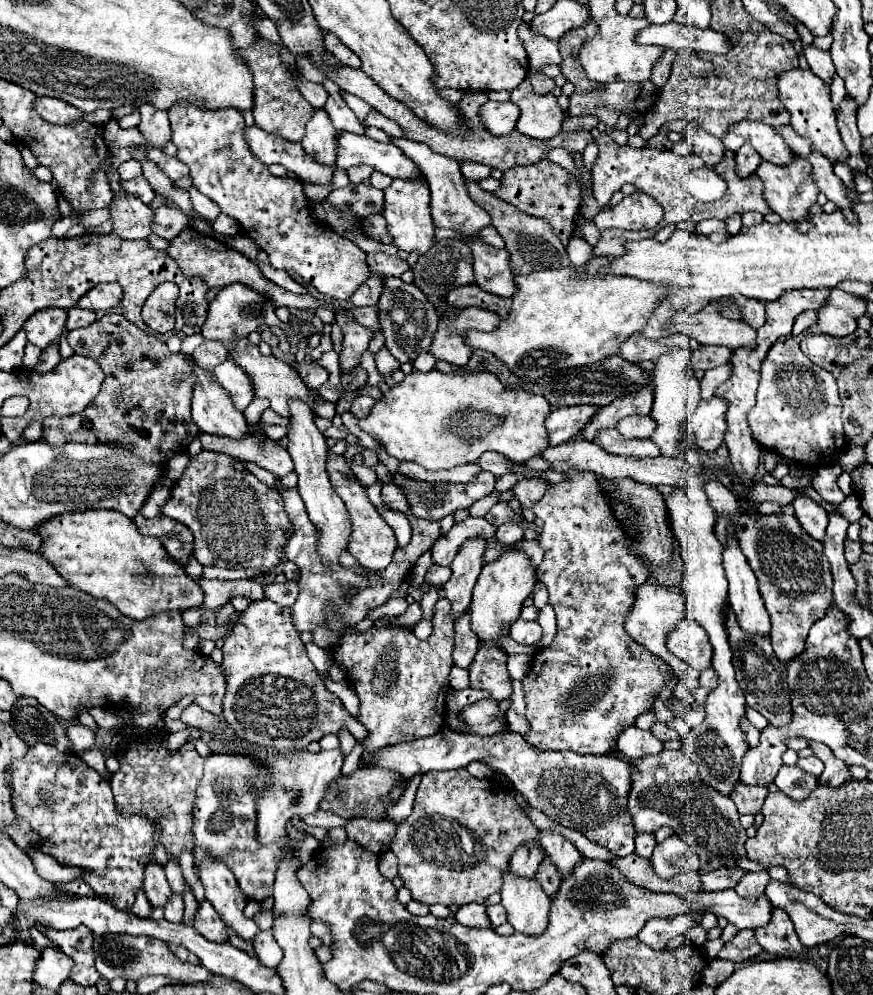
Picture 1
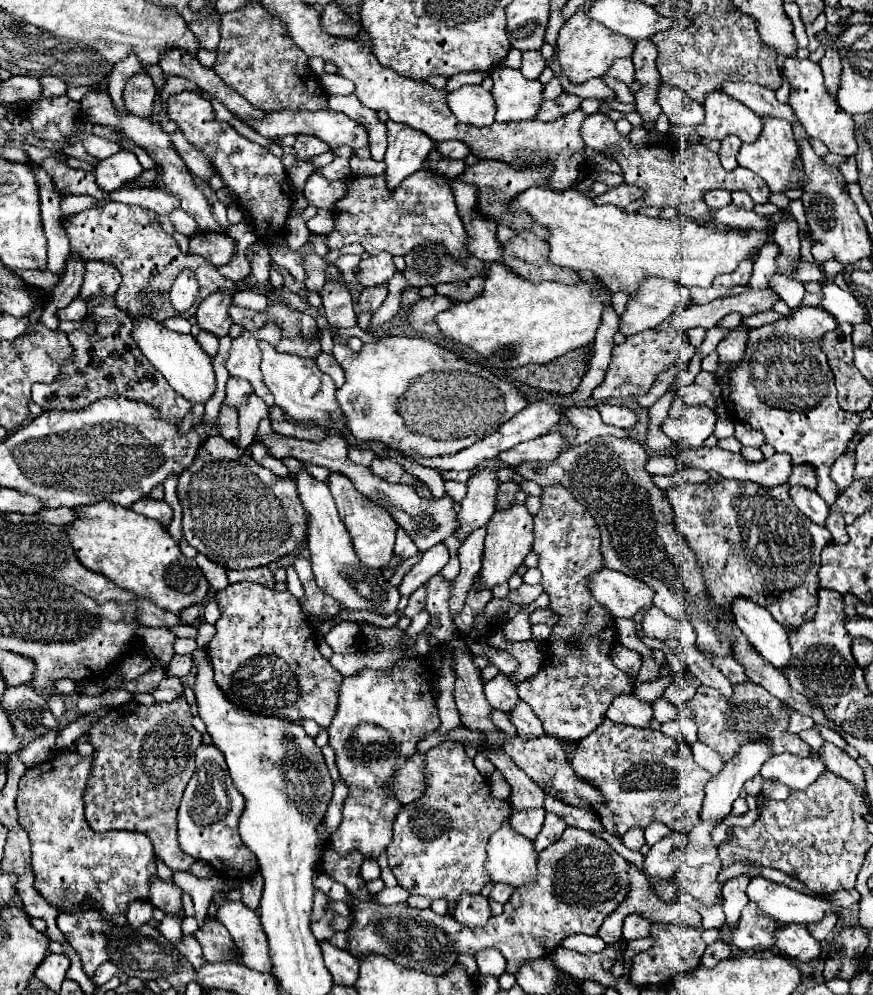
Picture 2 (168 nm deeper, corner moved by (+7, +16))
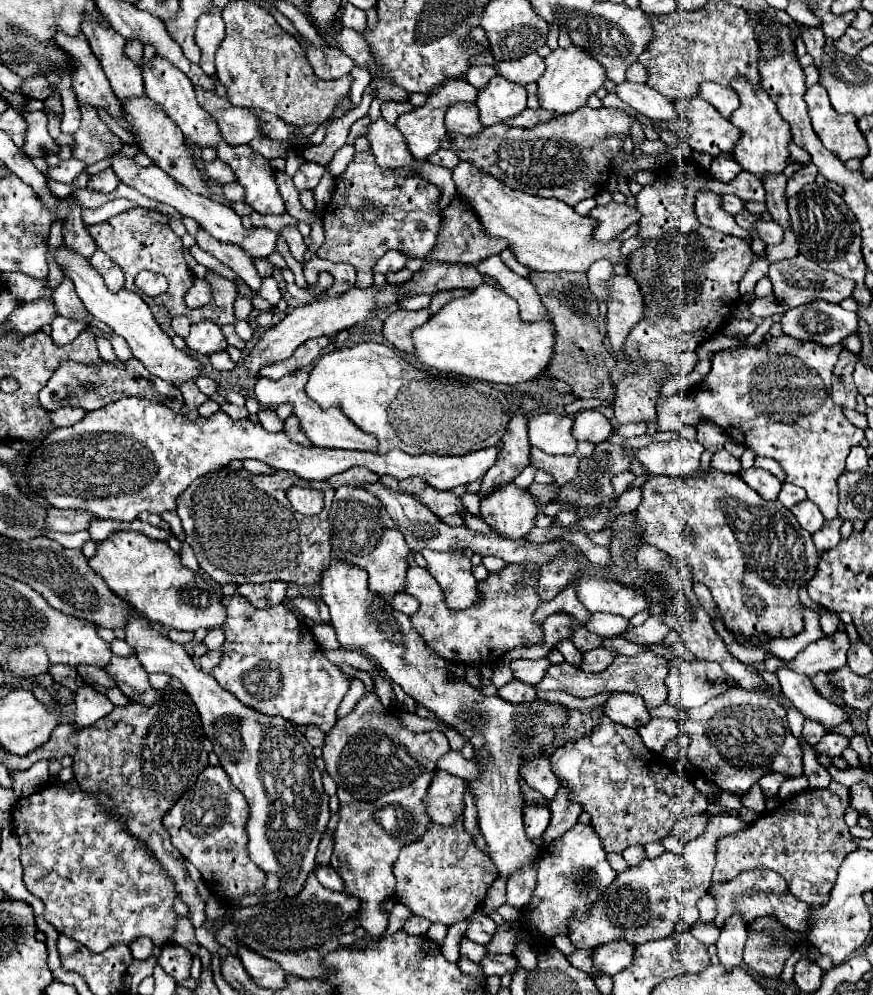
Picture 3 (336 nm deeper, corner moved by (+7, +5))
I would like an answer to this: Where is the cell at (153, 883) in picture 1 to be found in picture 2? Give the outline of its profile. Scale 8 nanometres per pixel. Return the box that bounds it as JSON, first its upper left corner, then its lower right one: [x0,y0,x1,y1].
[150,876,184,914]

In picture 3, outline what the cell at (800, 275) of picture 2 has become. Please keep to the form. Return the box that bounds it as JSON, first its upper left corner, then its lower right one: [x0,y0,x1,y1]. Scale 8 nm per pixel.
[770,255,854,309]

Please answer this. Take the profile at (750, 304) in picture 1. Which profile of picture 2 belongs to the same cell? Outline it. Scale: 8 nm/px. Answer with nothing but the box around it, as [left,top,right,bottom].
[748,242,778,290]

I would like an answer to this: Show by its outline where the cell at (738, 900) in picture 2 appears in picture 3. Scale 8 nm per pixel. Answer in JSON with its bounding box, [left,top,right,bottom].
[716,913,746,971]

